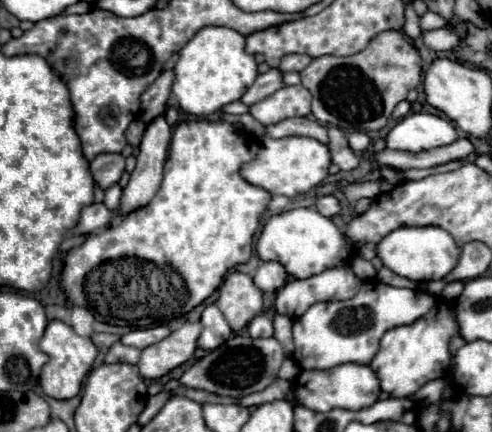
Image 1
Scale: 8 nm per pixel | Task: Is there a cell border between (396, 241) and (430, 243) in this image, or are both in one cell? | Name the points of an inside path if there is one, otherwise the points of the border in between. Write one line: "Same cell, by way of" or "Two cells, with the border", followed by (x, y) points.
Same cell, by way of (413, 243)

